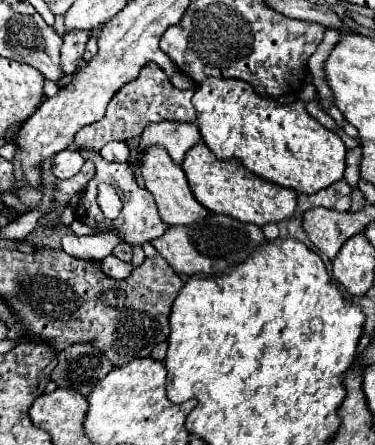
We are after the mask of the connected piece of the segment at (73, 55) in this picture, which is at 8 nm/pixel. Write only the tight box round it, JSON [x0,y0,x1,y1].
[60,29,90,73]

